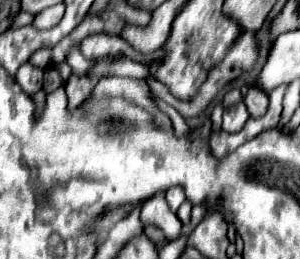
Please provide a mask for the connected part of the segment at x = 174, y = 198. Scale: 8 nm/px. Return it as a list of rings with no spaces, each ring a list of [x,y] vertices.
[[[173,187],[167,191],[167,201],[169,201],[169,207],[173,213],[177,213],[179,205],[185,201],[185,191],[181,187]]]

